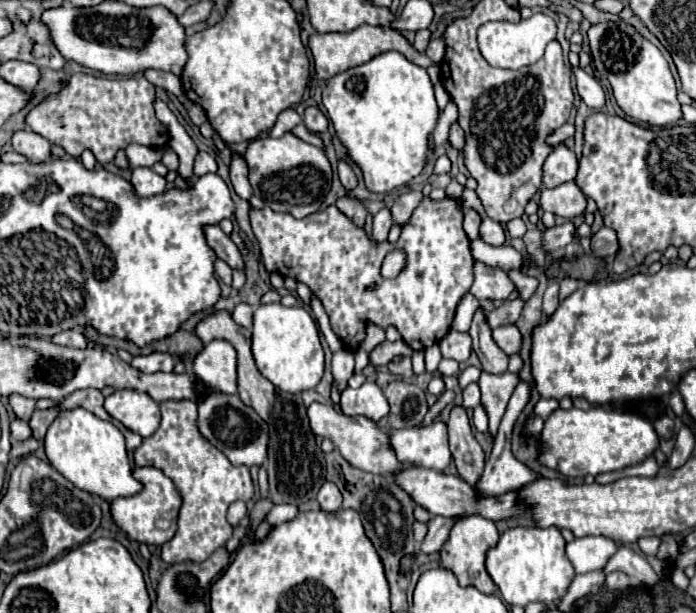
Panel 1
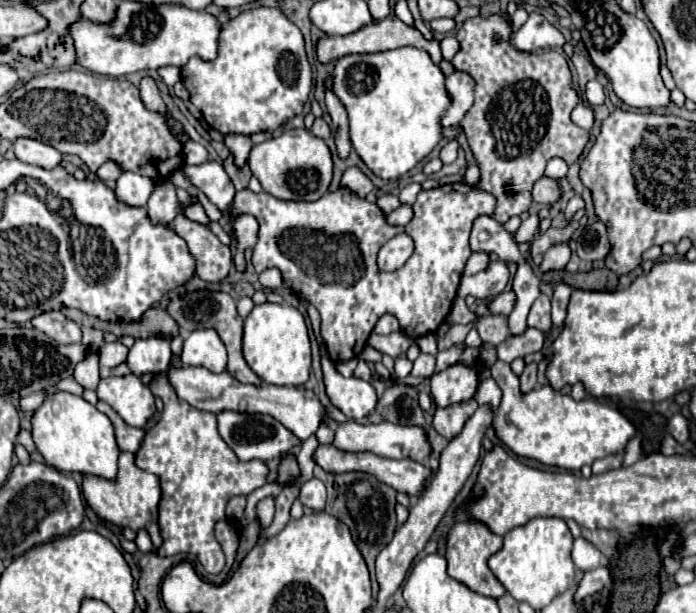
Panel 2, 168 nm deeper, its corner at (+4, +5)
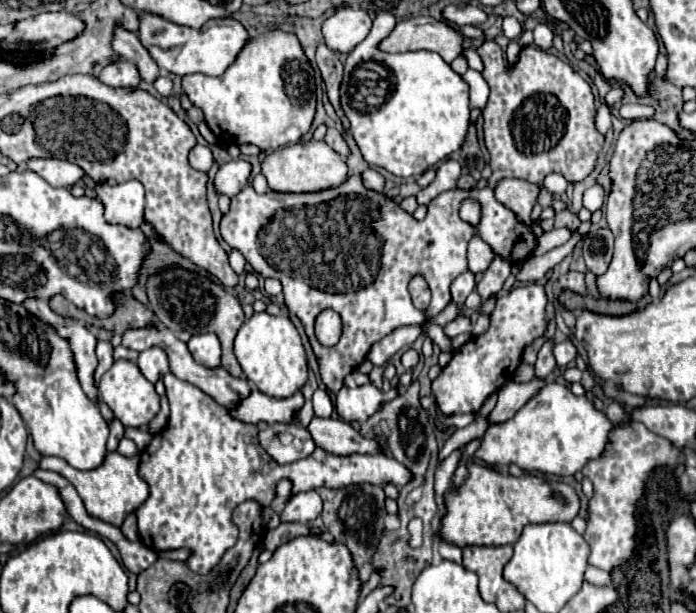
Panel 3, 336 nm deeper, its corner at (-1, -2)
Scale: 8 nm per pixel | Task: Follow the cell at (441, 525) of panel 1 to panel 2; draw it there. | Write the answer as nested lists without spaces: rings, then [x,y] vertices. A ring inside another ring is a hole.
[[[528,364],[520,376],[520,390],[526,394],[536,386],[536,364]]]

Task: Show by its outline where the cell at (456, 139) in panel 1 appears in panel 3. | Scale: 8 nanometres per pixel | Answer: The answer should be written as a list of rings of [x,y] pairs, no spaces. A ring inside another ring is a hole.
[[[449,159],[445,163],[441,163],[433,183],[429,183],[425,189],[421,189],[417,193],[417,203],[419,205],[429,205],[429,201],[435,199],[437,195],[441,195],[441,193],[445,193],[449,189],[455,189],[459,175],[461,175],[461,167],[459,167],[457,161]]]

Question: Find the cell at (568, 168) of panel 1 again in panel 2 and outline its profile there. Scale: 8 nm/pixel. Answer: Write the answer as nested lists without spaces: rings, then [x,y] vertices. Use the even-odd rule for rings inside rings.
[[[552,158],[548,164],[546,164],[546,172],[544,172],[548,178],[556,178],[556,180],[560,180],[560,178],[564,178],[566,174],[568,174],[568,164],[564,162],[564,160],[560,160],[560,158]]]

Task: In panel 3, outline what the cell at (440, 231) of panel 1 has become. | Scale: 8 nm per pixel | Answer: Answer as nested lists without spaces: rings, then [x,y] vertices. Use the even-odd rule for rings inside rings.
[[[353,175],[339,187],[317,191],[317,193],[267,191],[265,195],[259,195],[253,191],[251,185],[247,185],[235,197],[231,197],[229,213],[225,213],[221,219],[221,237],[225,239],[225,243],[241,251],[241,255],[251,263],[255,273],[281,281],[285,305],[303,323],[309,343],[319,361],[321,379],[331,393],[337,393],[343,387],[343,379],[353,369],[359,367],[359,363],[367,357],[375,341],[383,339],[397,327],[421,325],[425,321],[425,315],[437,315],[439,311],[445,309],[445,305],[451,303],[449,285],[457,275],[461,275],[467,269],[467,243],[473,237],[473,233],[481,233],[481,239],[499,257],[507,259],[509,263],[521,263],[529,259],[533,249],[537,247],[537,237],[533,235],[531,227],[521,223],[517,215],[513,215],[513,211],[509,211],[503,203],[499,203],[491,187],[467,189],[467,191],[449,189],[441,193],[439,197],[435,197],[429,203],[427,217],[417,221],[413,215],[403,211],[395,201],[387,199],[383,193],[367,189],[363,185],[361,175]],[[467,197],[477,199],[483,205],[483,221],[477,229],[461,221],[459,217],[459,203]],[[365,213],[375,213],[373,223],[365,219]],[[415,275],[421,275],[429,283],[429,289],[431,289],[431,303],[425,313],[413,307],[411,295],[407,289],[409,281]],[[323,309],[333,309],[343,319],[343,335],[339,343],[333,347],[323,347],[313,335],[315,317]]]

